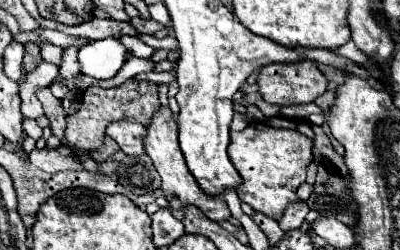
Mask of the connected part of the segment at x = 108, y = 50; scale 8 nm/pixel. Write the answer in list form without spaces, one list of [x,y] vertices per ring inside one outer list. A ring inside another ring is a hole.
[[[117,38],[92,41],[79,50],[81,74],[99,80],[115,76],[121,70],[123,62],[125,62],[125,46]]]

